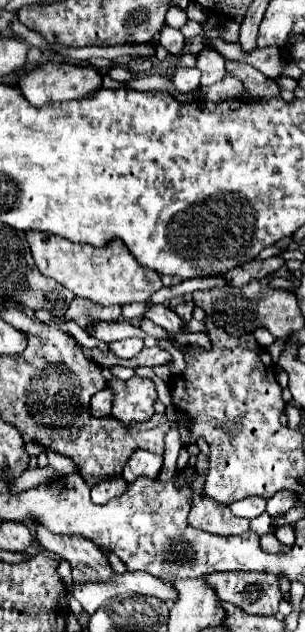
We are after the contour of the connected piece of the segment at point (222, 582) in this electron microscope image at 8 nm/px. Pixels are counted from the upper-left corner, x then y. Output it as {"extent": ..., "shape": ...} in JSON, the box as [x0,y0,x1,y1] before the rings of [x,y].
{"extent":[207,572,283,616],"shape":[[[265,572],[211,574],[207,576],[207,586],[211,586],[221,600],[255,616],[275,614],[279,600],[283,598],[277,576]]]}

